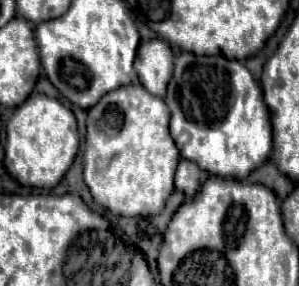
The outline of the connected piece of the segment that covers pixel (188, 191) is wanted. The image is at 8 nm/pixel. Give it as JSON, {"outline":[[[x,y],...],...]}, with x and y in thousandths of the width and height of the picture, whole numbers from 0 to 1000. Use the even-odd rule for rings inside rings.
{"outline":[[[605,556],[585,605],[585,661],[612,668],[625,689],[645,689],[666,661],[666,619],[672,619],[672,591],[645,563]]]}

